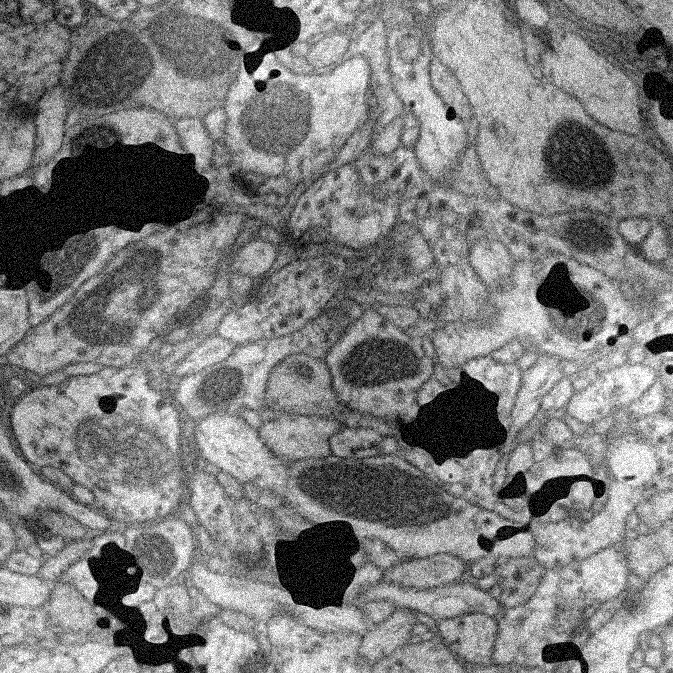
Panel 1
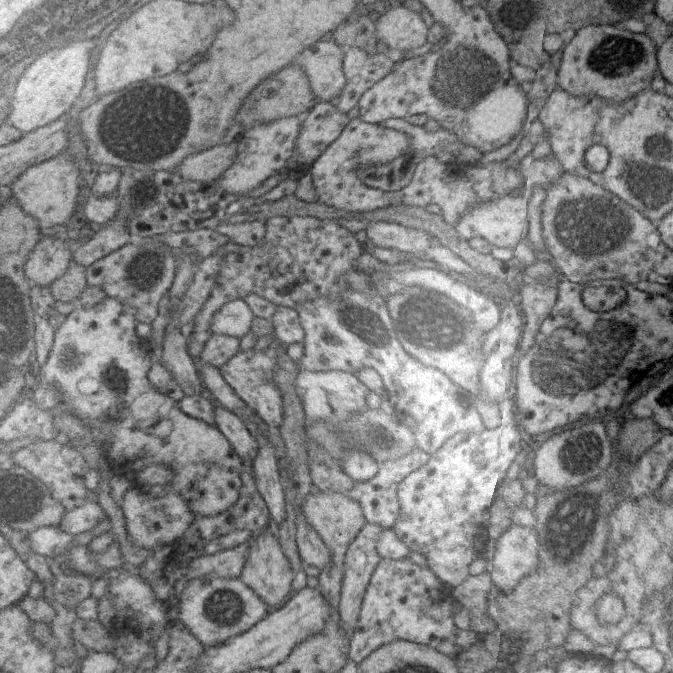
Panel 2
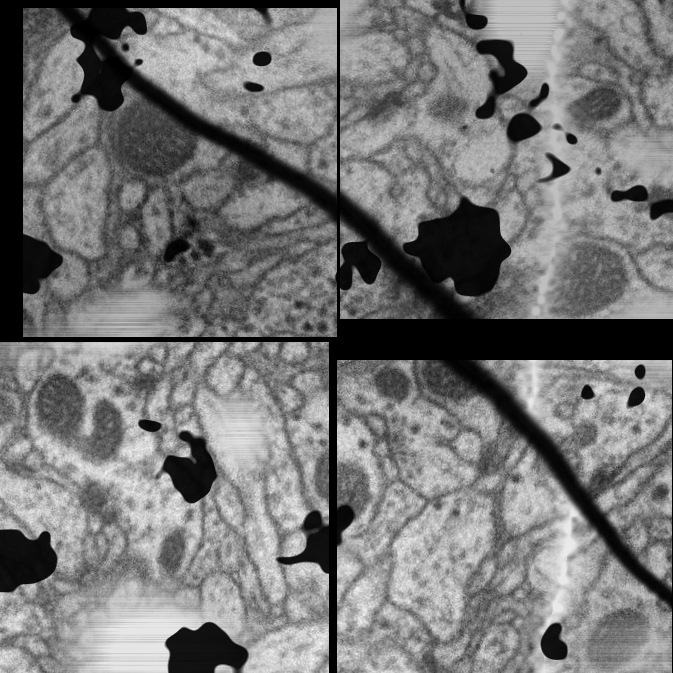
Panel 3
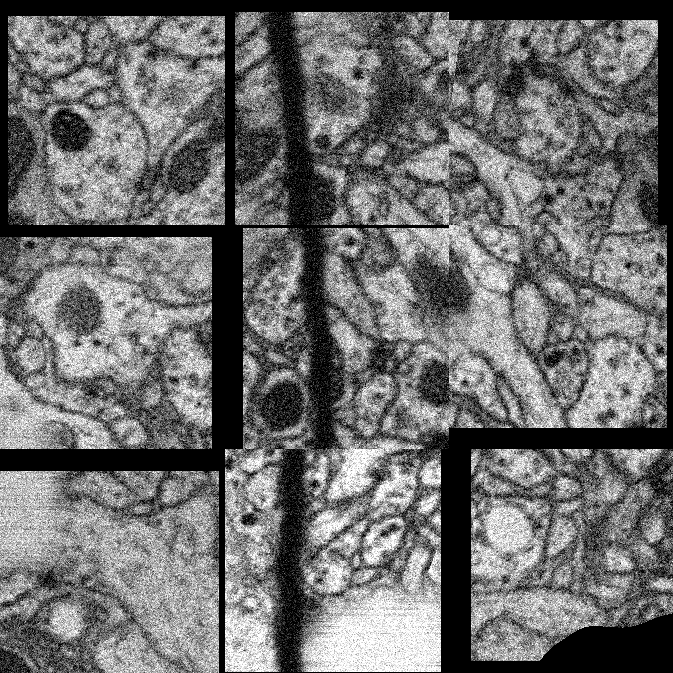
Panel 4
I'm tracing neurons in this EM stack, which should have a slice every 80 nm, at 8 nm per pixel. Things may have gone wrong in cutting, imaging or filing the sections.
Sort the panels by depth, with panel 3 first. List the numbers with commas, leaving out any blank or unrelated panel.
3, 2, 1, 4

